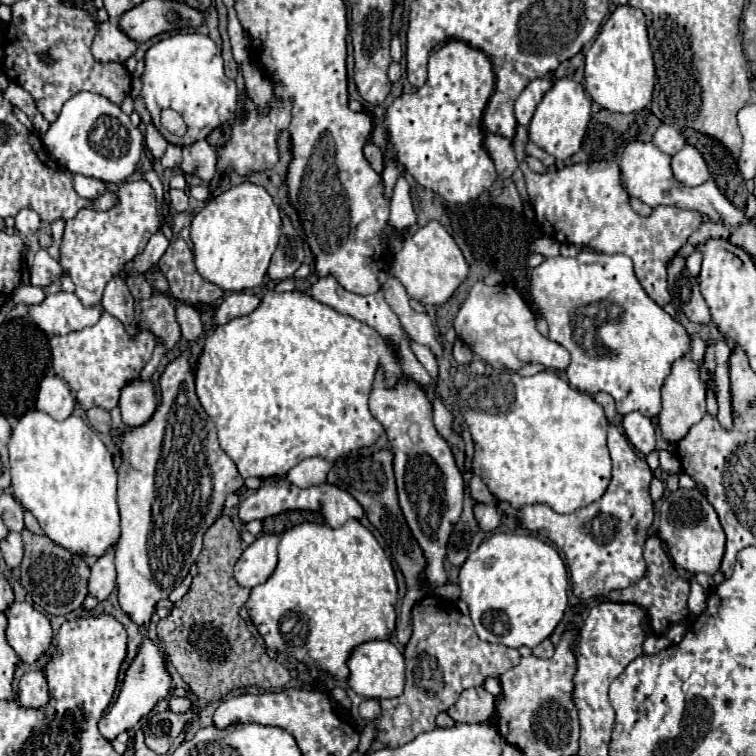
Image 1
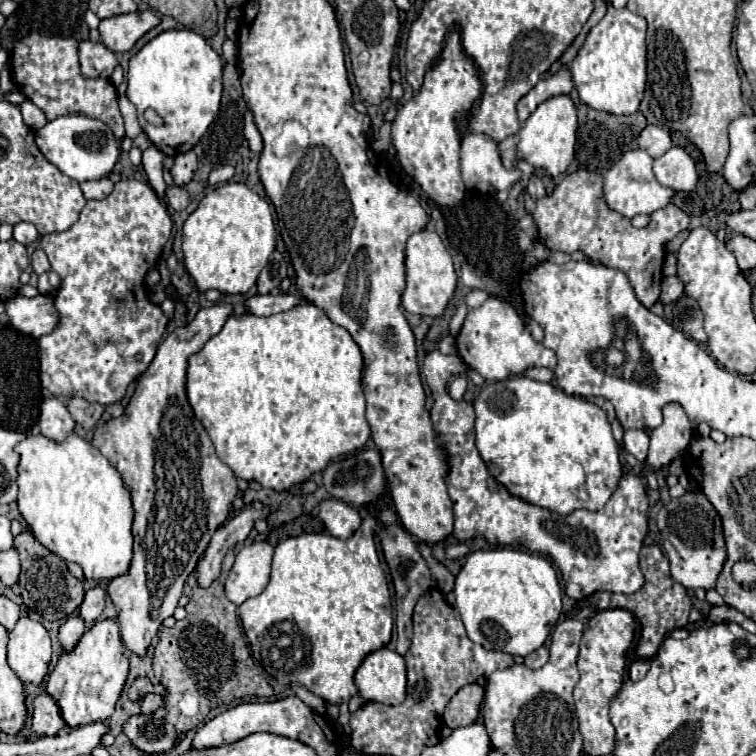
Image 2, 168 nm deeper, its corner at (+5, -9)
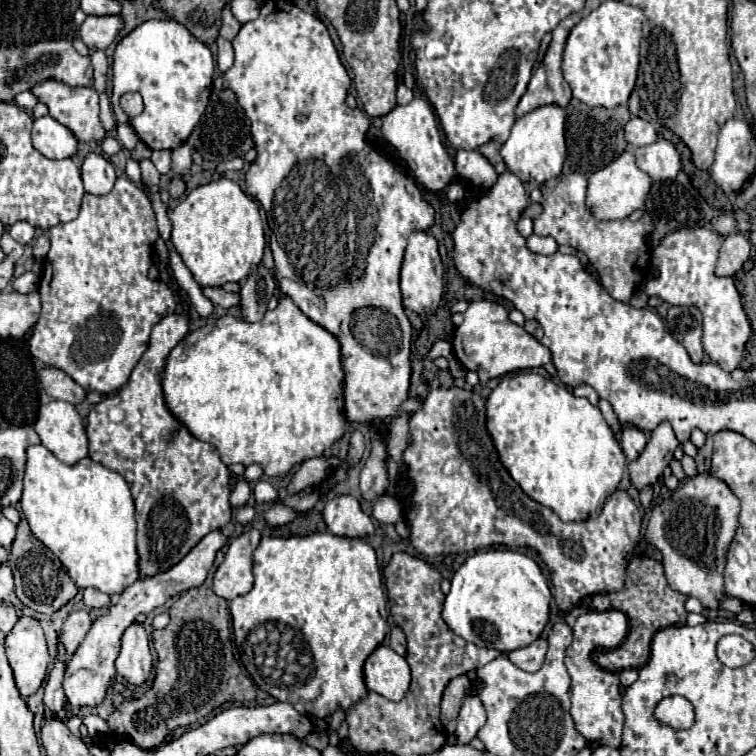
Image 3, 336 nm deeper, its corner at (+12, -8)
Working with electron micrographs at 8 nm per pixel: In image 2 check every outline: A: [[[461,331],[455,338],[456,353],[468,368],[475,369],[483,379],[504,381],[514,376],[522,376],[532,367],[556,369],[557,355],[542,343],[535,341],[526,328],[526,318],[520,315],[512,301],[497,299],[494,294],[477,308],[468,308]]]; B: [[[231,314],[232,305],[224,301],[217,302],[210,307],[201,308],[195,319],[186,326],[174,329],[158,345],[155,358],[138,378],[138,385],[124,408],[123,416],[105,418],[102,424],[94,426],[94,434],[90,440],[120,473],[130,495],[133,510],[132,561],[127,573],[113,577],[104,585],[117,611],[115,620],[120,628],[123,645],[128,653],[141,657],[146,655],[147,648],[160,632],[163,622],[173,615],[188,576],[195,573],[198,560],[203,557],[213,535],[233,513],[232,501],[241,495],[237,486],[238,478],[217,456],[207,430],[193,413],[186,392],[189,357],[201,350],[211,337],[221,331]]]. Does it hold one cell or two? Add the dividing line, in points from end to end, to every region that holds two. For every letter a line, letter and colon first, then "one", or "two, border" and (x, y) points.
A: one
B: one

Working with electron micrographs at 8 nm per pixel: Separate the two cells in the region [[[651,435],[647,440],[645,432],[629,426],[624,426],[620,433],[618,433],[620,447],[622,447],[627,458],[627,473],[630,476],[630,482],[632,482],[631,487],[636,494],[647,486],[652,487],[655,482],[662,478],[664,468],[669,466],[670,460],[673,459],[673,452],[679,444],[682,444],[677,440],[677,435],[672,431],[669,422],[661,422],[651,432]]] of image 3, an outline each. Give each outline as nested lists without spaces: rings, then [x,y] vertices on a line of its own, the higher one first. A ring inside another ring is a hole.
[[[661,422],[651,435],[643,453],[635,461],[627,463],[631,487],[636,494],[662,478],[664,468],[673,459],[673,452],[682,444],[669,422]]]
[[[624,426],[618,433],[620,447],[627,458],[627,463],[635,461],[645,450],[648,440],[645,432],[635,427]]]

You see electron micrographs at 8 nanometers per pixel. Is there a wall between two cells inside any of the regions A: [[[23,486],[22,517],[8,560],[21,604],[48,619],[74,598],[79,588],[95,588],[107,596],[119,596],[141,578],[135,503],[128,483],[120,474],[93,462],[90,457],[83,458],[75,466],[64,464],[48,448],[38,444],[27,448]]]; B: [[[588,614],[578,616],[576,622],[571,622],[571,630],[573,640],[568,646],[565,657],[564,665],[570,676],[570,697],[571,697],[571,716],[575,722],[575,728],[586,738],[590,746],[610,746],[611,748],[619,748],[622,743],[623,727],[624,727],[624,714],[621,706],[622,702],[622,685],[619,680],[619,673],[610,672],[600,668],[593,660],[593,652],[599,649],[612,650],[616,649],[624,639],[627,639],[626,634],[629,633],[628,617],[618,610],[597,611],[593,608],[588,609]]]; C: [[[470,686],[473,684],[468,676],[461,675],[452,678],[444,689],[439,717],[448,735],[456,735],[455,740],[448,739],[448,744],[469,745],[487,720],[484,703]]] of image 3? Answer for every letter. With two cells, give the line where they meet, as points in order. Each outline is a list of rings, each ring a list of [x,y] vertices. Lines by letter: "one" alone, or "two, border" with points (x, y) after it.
A: two, border (22, 516), (28, 523), (30, 530), (52, 552), (78, 588)
B: one
C: two, border (472, 691), (461, 700), (461, 706), (456, 718), (455, 732)

